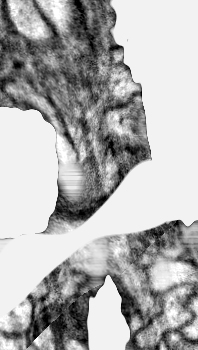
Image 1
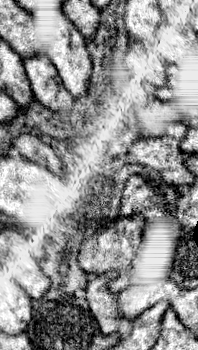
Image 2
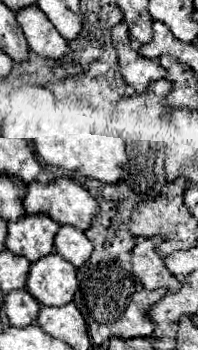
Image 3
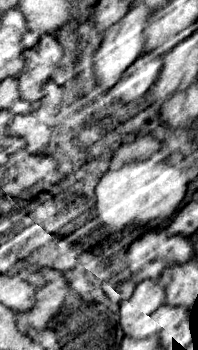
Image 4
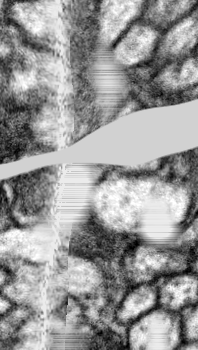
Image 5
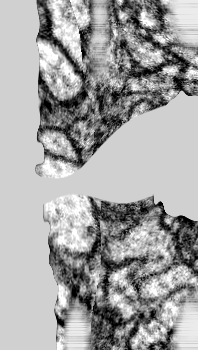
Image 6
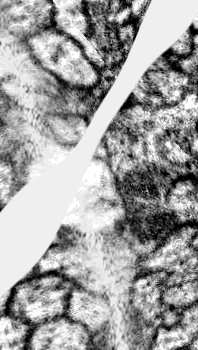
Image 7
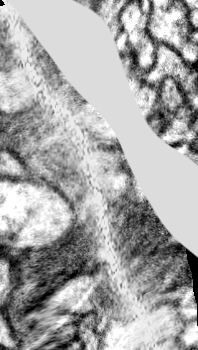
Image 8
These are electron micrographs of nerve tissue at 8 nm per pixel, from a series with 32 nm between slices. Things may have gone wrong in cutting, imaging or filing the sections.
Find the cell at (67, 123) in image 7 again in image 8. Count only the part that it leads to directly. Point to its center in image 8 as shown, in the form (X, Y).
(4, 162)

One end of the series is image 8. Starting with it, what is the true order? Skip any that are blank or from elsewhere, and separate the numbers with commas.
8, 5, 1, 4, 2, 3, 6, 7

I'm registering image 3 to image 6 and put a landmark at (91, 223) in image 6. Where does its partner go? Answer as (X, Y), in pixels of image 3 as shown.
(123, 159)

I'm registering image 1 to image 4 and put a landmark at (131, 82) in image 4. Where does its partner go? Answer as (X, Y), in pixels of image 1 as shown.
(36, 27)

